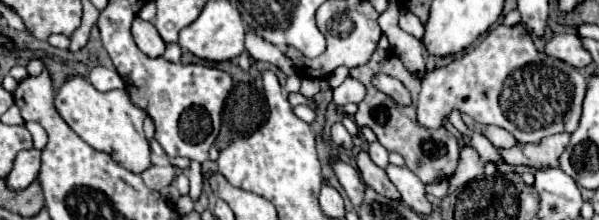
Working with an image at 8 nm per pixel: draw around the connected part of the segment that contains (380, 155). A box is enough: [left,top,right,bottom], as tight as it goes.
[368,141,388,169]

